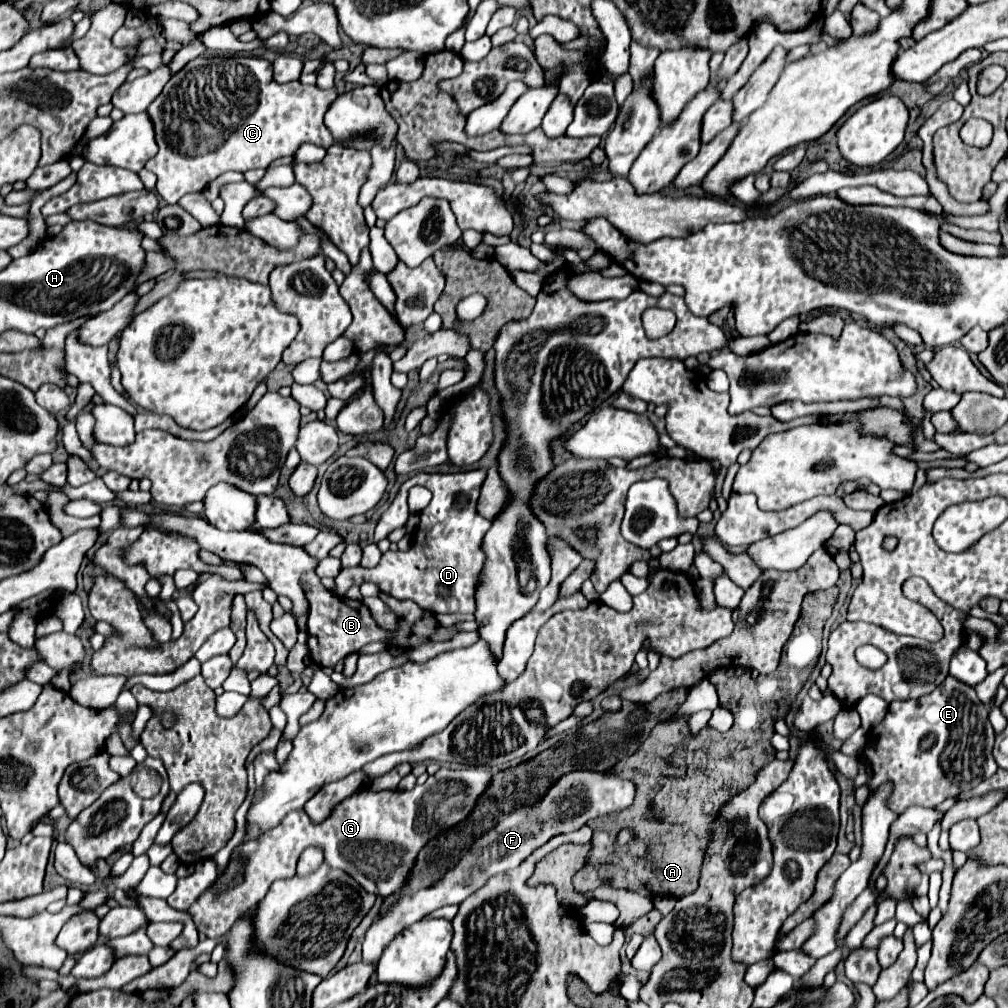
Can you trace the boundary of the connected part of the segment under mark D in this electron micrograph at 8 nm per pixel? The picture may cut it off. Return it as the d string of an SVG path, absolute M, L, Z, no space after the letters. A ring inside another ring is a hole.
M486 470L458 472L458 474L426 474L418 472L408 478L400 492L408 492L412 486L424 486L432 492L430 504L420 512L420 524L410 534L412 548L407 551L389 550L381 557L376 568L342 568L336 576L336 592L342 596L352 584L376 582L384 594L398 600L412 600L422 610L434 614L440 612L462 612L474 614L474 590L484 566L482 538L490 528L490 520L476 512L480 486L486 480Z

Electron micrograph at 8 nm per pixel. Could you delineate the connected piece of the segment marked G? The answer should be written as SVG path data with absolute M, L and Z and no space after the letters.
M440 768L434 776L428 776L424 792L420 788L414 792L360 790L340 802L332 816L322 824L312 824L304 810L294 810L280 822L280 826L262 834L254 842L238 846L234 860L240 860L240 866L244 866L244 882L230 890L218 890L218 894L208 888L190 908L194 924L208 938L224 936L230 926L246 914L246 910L266 896L274 880L296 874L298 856L306 846L322 846L326 862L332 868L340 868L350 874L370 894L380 898L400 894L402 886L406 886L406 874L410 874L410 866L414 866L418 850L422 850L430 838L442 834L442 830L450 830L450 826L466 820L490 782L492 774L478 768Z

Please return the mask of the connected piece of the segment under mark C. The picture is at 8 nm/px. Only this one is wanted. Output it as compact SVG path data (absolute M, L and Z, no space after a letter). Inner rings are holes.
M216 56L216 58L194 58L178 72L178 152L170 148L164 136L164 114L168 104L168 88L148 106L150 120L154 122L158 154L146 162L146 170L156 174L156 192L168 204L176 204L184 194L202 192L206 184L216 180L220 174L234 170L246 172L252 168L268 168L274 160L294 156L304 144L316 144L328 148L332 136L324 126L324 114L338 96L336 88L320 90L318 86L306 86L302 82L276 84L272 80L272 64L264 58L250 56Z

